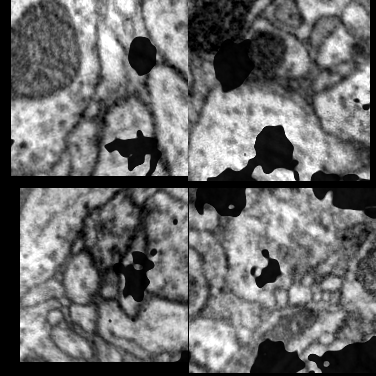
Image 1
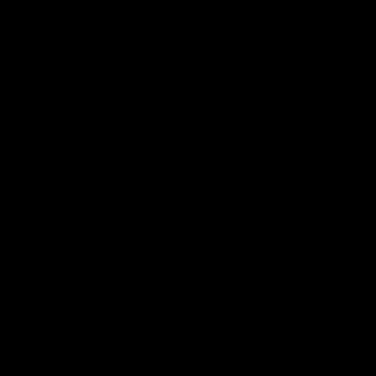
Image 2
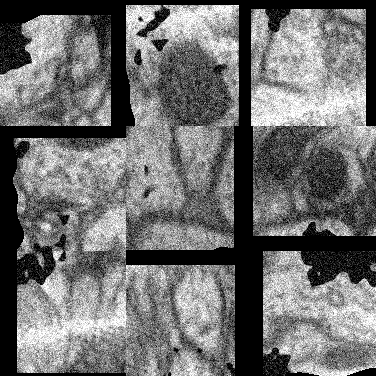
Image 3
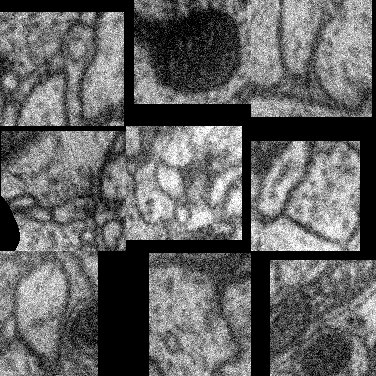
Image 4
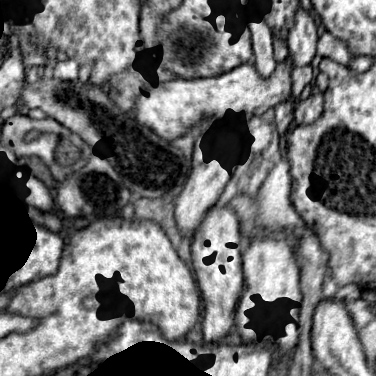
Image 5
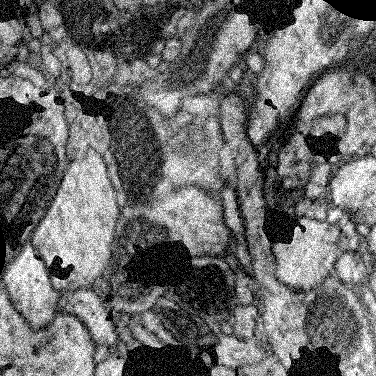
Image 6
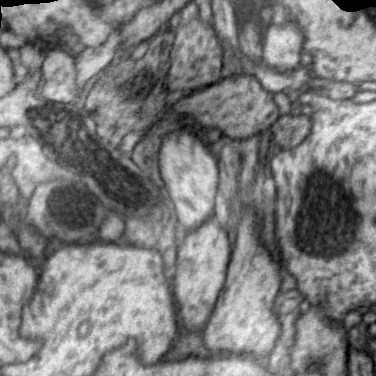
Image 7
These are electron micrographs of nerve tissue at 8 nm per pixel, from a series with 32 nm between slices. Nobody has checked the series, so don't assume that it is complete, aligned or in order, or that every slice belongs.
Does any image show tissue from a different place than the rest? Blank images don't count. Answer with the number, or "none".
6

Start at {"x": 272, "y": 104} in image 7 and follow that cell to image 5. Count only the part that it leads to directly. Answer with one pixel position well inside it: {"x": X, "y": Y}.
{"x": 170, "y": 109}

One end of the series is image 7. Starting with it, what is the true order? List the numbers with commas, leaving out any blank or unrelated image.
7, 3, 4, 1, 5

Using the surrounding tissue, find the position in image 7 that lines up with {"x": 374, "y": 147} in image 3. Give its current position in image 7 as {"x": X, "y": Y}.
{"x": 17, "y": 185}

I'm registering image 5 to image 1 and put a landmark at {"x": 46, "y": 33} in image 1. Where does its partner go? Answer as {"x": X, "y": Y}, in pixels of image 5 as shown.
{"x": 345, "y": 160}

